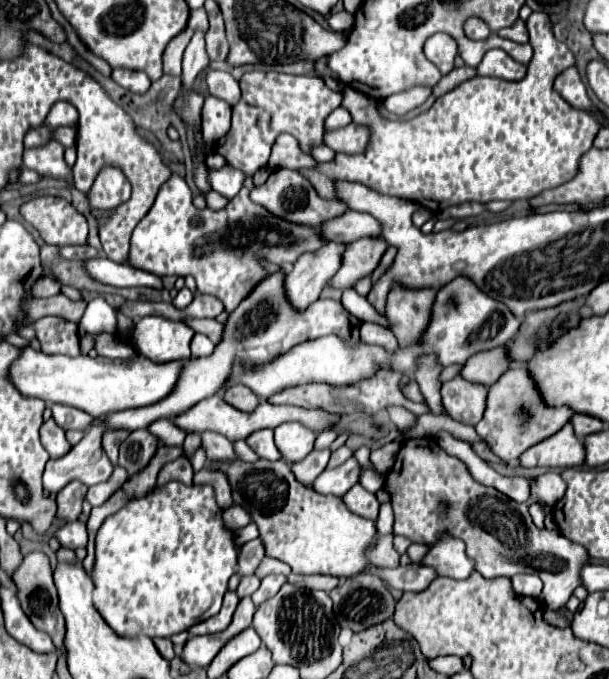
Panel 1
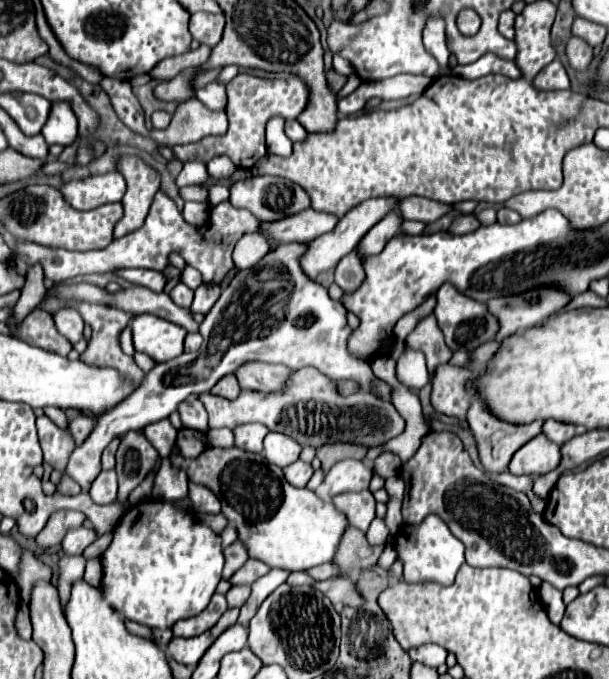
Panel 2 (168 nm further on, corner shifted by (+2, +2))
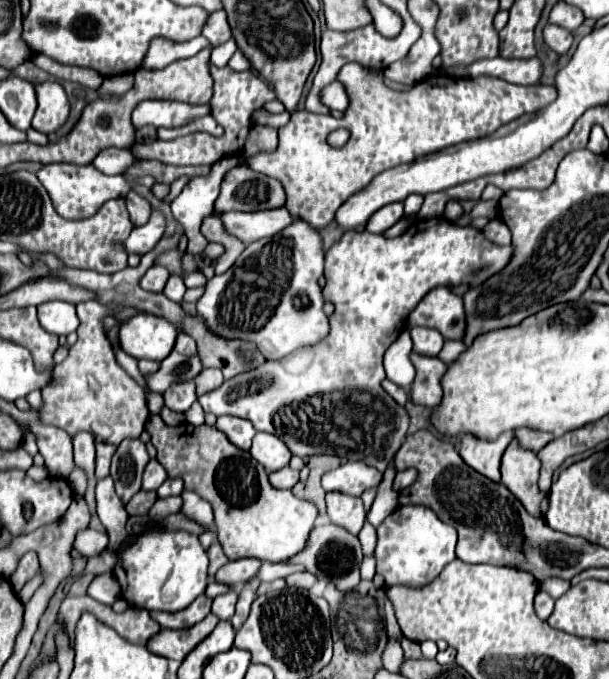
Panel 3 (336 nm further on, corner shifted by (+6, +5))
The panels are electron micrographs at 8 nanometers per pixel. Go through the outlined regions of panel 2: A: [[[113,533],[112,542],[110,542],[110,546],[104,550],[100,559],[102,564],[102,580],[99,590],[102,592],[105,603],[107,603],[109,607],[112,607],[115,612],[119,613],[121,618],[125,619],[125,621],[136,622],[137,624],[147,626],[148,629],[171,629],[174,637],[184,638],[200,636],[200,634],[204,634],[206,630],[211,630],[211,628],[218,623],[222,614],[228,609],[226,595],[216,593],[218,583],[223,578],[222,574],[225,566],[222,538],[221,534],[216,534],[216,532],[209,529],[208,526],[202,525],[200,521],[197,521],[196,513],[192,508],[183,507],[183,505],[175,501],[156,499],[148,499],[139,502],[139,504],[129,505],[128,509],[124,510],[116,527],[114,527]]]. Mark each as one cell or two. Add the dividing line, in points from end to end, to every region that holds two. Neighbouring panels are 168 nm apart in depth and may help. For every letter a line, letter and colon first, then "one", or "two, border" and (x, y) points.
A: two, border (215, 592), (202, 612), (186, 619), (180, 619), (171, 628)

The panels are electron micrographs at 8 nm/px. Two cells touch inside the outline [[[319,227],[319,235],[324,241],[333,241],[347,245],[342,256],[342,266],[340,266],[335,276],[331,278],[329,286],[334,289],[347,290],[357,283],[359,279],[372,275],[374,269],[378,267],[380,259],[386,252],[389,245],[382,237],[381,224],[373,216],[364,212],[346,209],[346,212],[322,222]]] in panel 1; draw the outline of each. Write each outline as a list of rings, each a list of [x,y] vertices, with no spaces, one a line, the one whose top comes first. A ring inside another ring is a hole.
[[[346,209],[346,212],[322,222],[319,235],[324,241],[351,244],[363,237],[380,236],[381,224],[373,216],[364,212]]]
[[[382,235],[363,237],[347,244],[342,256],[342,266],[331,278],[329,286],[342,291],[347,290],[352,288],[359,279],[372,275],[388,247]]]

